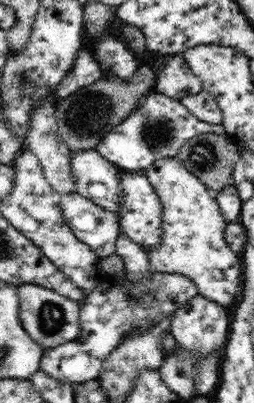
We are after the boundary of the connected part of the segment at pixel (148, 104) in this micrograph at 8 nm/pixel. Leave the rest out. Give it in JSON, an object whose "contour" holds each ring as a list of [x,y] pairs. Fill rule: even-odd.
{"contour":[[[152,90],[142,99],[118,126],[107,131],[97,144],[97,151],[108,162],[114,163],[122,170],[136,171],[148,169],[150,165],[164,158],[174,158],[180,153],[181,146],[198,134],[225,134],[221,124],[211,125],[196,118],[188,109],[186,102],[170,98]]]}

